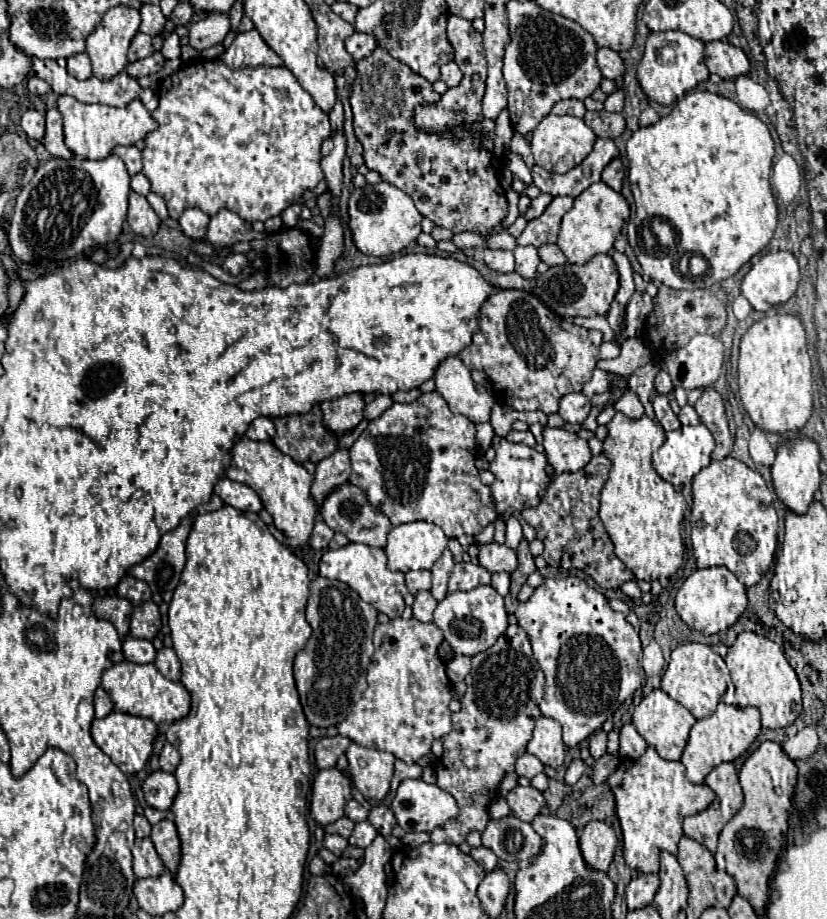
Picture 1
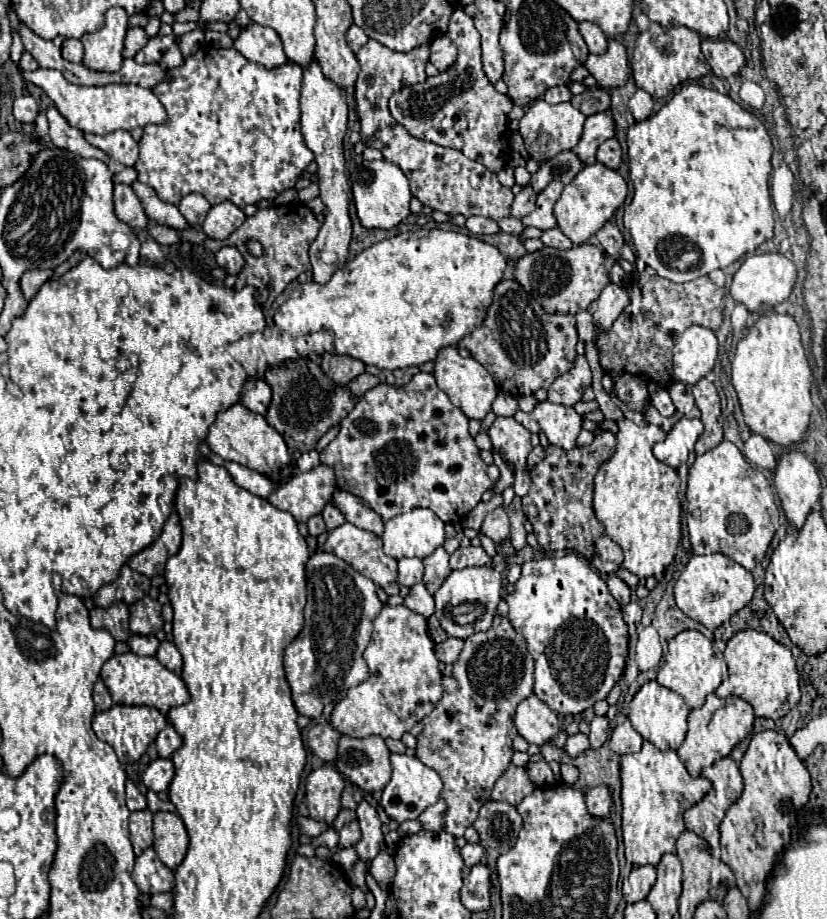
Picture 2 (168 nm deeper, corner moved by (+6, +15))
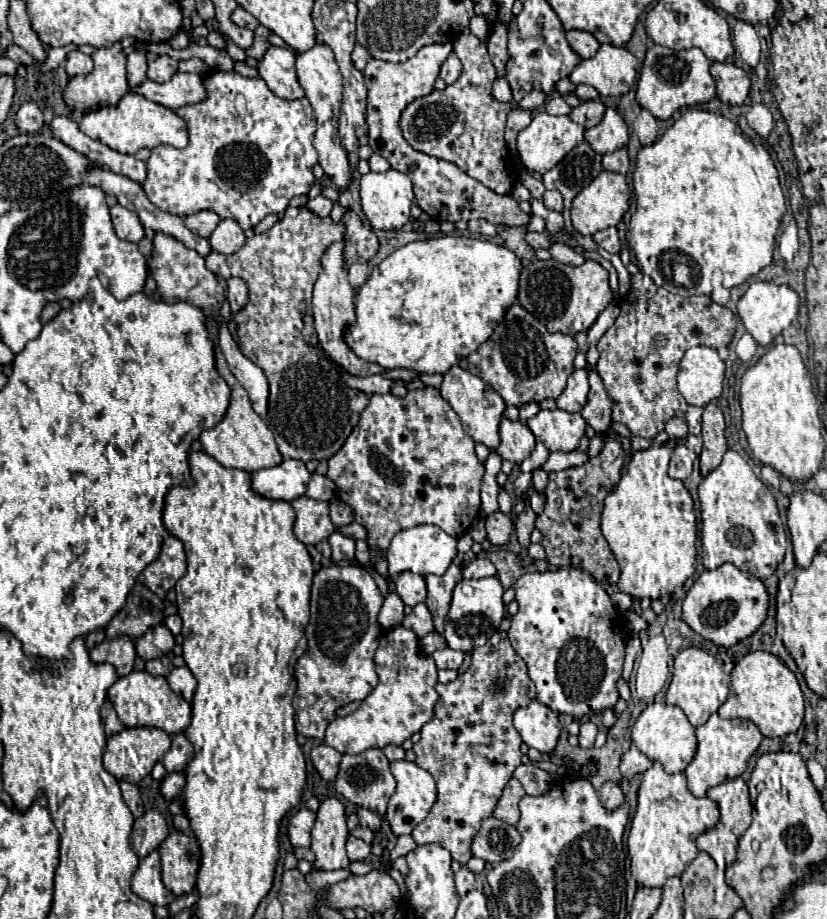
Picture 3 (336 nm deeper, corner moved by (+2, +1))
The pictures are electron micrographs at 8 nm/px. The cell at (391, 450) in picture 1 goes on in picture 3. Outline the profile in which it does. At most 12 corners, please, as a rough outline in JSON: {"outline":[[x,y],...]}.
{"outline":[[437,388],[373,394],[329,458],[371,564],[461,538],[483,464]]}

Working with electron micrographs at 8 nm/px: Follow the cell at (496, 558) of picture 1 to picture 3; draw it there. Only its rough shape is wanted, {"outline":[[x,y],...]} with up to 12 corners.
{"outline":[[503,512],[487,516],[487,538],[503,546],[513,522]]}

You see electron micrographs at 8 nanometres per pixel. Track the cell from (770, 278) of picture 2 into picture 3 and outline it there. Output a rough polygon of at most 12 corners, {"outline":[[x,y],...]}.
{"outline":[[753,282],[737,312],[759,346],[797,318],[789,286]]}

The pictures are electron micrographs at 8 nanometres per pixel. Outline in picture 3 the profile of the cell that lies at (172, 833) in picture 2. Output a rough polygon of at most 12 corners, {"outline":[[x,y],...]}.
{"outline":[[171,832],[159,846],[163,884],[191,894],[201,850],[193,836]]}

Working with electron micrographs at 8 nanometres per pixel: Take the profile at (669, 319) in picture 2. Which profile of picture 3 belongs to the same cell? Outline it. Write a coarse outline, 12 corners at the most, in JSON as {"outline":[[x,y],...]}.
{"outline":[[633,274],[597,344],[613,422],[651,442],[689,404],[691,346],[737,326],[709,296]]}

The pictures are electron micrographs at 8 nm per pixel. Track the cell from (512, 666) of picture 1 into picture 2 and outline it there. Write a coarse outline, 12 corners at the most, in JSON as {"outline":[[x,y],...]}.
{"outline":[[507,616],[465,640],[417,758],[443,790],[419,822],[463,836],[533,694]]}

